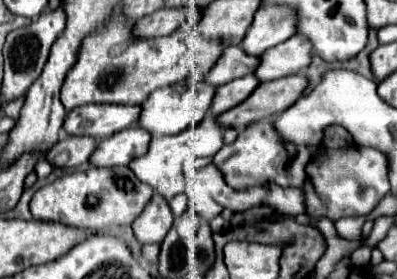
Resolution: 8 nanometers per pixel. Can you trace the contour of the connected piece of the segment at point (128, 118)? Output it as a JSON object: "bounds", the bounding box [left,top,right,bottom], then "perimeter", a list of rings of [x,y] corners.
{"bounds":[64,105,140,141],"perimeter":[[[82,105],[70,111],[64,119],[64,133],[68,135],[94,135],[102,141],[136,123],[140,113],[138,105]]]}

